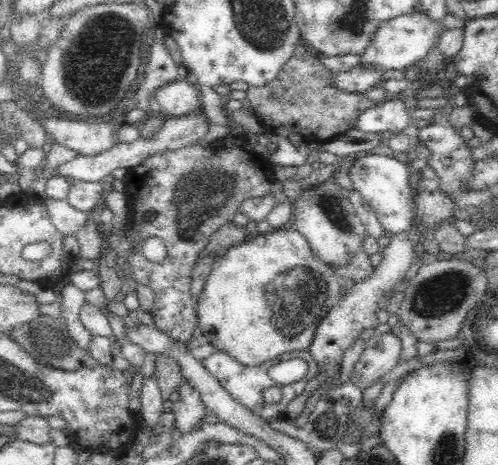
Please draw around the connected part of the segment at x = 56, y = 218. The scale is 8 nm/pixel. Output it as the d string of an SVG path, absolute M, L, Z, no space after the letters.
M44 197L43 201L53 225L63 234L74 234L87 220L87 213L74 209L67 200Z

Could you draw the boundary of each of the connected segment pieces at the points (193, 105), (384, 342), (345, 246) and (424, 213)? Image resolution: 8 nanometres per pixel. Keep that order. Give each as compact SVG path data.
M186 79L170 81L152 93L166 116L181 117L198 111L201 106L199 90Z
M391 331L375 332L364 342L364 350L349 373L349 382L360 390L368 388L388 374L400 361L400 338Z
M325 181L318 186L304 186L301 194L293 200L293 216L290 227L299 230L308 240L312 253L326 265L346 265L351 255L362 250L362 242L367 232L365 224L357 215L356 209L349 200L349 192L338 184Z
M421 187L415 208L417 208L415 215L430 231L438 222L454 223L455 221L452 214L456 212L456 206L449 196L440 191L430 193Z

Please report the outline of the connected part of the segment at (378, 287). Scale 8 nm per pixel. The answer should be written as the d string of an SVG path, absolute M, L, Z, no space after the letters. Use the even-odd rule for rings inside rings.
M416 229L408 230L393 234L390 243L382 249L384 259L376 267L373 273L364 280L355 283L355 285L347 291L340 300L326 312L326 316L318 322L316 332L310 340L308 350L315 358L317 364L317 373L326 375L326 380L330 377L333 381L336 378L341 380L342 358L345 350L350 346L354 338L360 336L360 332L364 328L378 327L379 321L376 317L376 309L378 308L378 300L384 292L392 289L396 282L402 280L404 274L414 262L414 248L412 244L418 242L419 236Z

